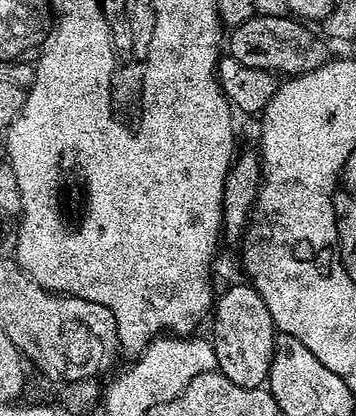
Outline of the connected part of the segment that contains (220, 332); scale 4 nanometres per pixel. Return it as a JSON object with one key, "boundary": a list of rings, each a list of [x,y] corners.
{"boundary":[[[250,283],[235,285],[214,301],[214,316],[209,341],[215,348],[218,371],[242,388],[264,387],[271,374],[277,329],[261,294]]]}

